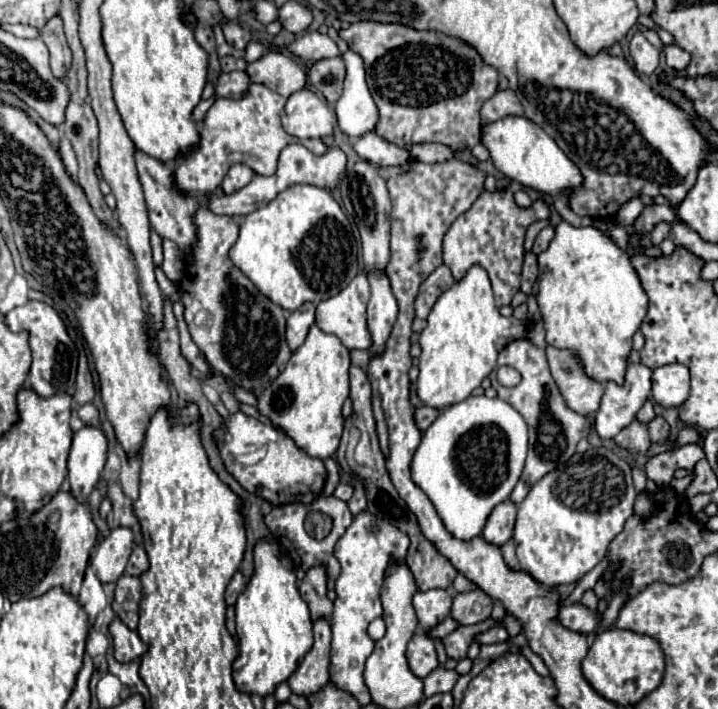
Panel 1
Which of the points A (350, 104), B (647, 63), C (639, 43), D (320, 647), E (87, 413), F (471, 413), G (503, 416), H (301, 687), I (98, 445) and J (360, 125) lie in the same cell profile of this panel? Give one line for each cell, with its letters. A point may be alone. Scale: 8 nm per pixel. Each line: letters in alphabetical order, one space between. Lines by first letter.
A J
B C
D H
E
F G
I

